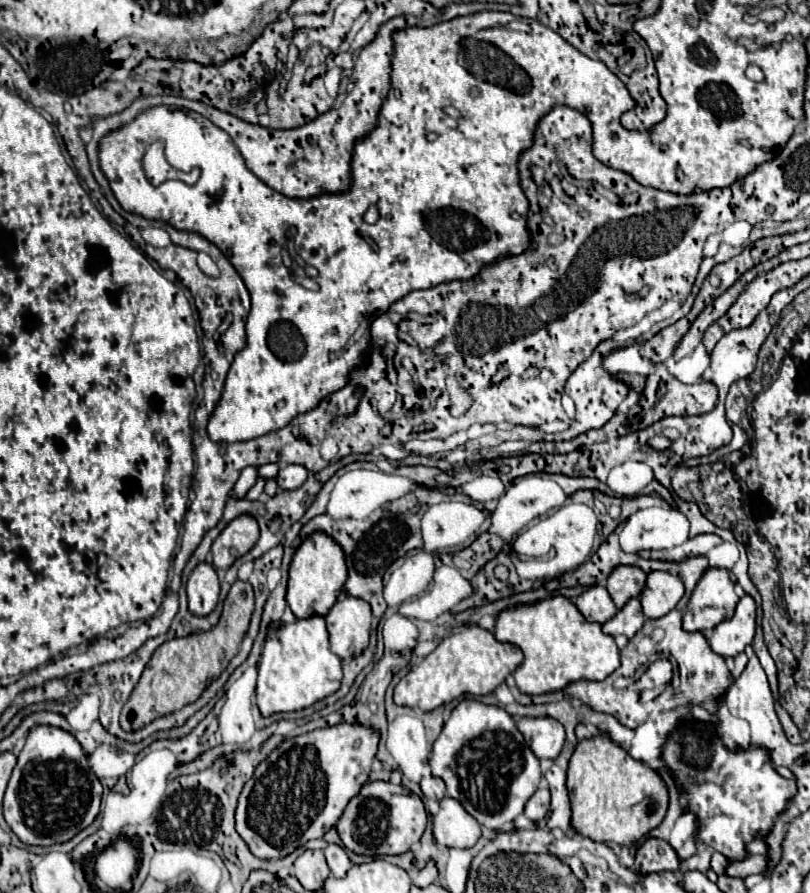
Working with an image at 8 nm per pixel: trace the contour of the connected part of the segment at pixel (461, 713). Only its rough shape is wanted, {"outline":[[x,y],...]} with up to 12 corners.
{"outline":[[463,699],[429,765],[487,829],[523,811],[539,759],[513,717]]}

